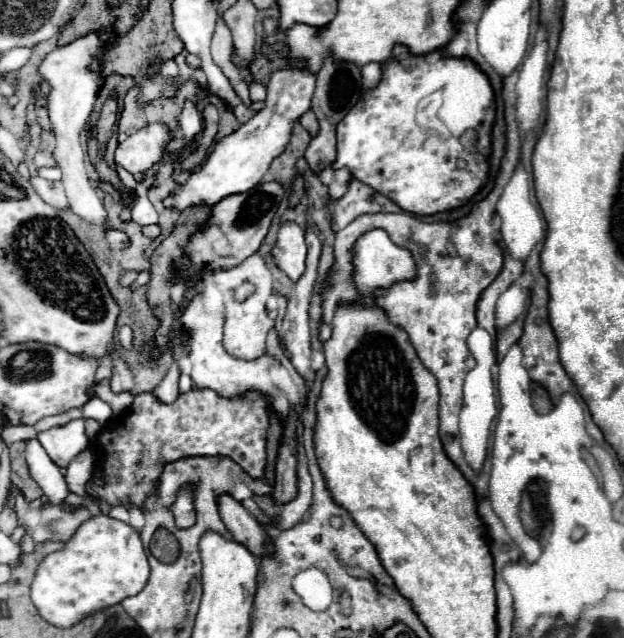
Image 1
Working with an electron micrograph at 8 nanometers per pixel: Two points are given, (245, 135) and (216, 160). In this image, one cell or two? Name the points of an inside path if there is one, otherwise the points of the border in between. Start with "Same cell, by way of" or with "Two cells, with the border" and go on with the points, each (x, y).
Same cell, by way of (236, 143)

